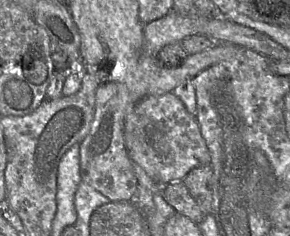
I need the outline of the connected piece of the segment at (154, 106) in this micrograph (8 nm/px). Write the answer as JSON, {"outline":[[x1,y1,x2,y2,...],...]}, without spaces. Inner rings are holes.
{"outline":[[173,91,144,97,134,111,143,119,143,129,137,133,138,140,133,140,132,148,127,149,128,156,161,187,183,181,192,169,210,164,210,152,196,117,188,113]]}

